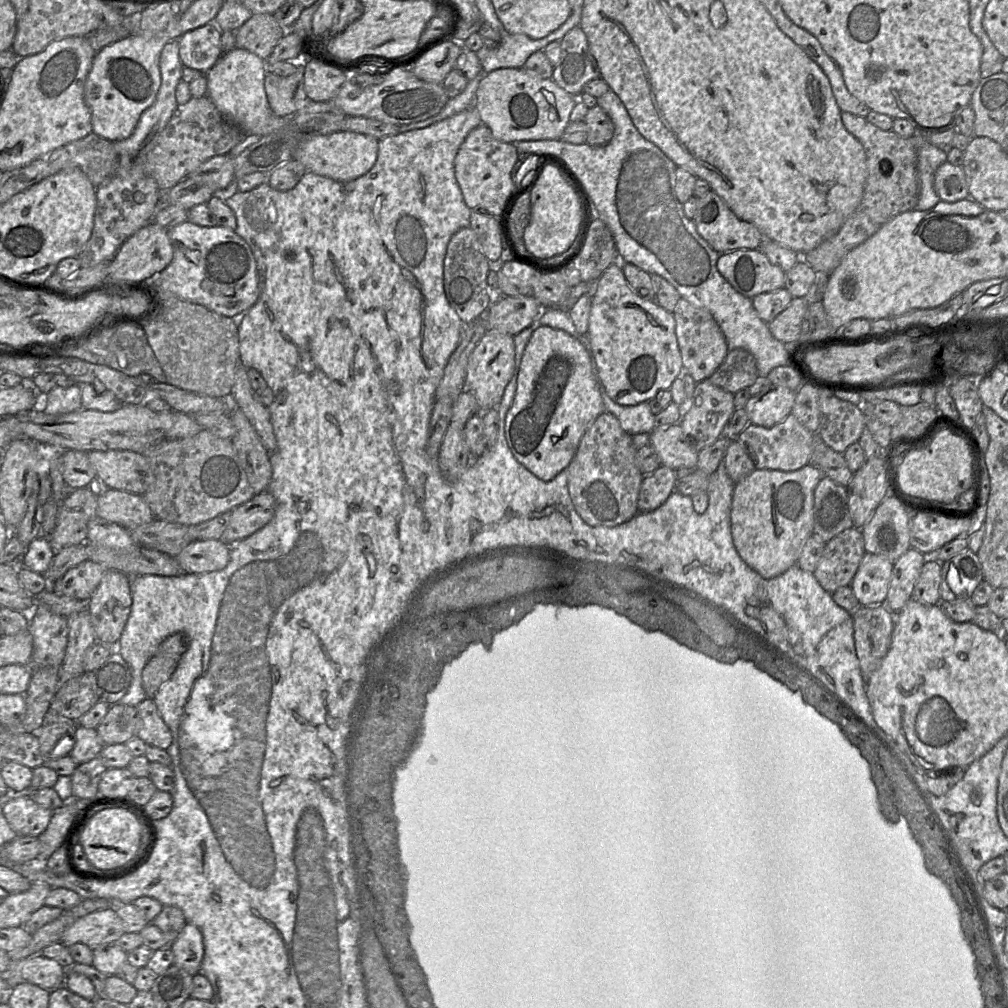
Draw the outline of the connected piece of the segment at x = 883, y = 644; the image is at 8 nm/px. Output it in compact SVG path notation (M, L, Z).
M882 603L874 607L861 606L852 615L856 655L866 681L889 650L894 613Z

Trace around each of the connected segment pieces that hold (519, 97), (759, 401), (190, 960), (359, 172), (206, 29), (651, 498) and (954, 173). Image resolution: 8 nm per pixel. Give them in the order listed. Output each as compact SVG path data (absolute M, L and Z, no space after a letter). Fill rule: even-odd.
M501 68L484 75L475 95L475 108L482 124L501 142L560 139L576 98L560 88L551 78L542 79L522 68Z
M771 383L746 402L749 423L770 428L781 422L791 413L795 396L796 391Z
M186 923L177 939L169 944L174 964L192 976L201 973L204 957L204 942L201 931L193 924Z
M339 131L303 139L296 147L293 159L301 162L307 171L339 182L348 182L366 174L375 164L378 139L351 131Z
M215 23L184 33L179 38L179 57L183 66L206 74L222 56L222 31Z
M661 465L644 475L637 503L639 512L653 511L665 502L677 484L675 471Z
M948 161L938 167L934 177L934 189L942 201L954 203L969 197L965 172L961 166Z

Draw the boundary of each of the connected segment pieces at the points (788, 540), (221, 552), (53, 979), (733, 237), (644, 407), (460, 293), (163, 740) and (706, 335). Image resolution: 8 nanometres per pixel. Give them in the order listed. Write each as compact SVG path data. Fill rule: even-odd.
M808 463L794 471L755 469L735 483L730 513L733 544L742 560L763 578L773 578L797 565L806 540L813 534L813 493L822 476L817 467Z
M194 540L174 558L188 574L220 571L230 560L230 546L221 540Z
M39 953L19 962L19 979L51 991L65 985L65 968Z
M712 190L698 198L693 221L700 236L718 253L759 249L765 239L756 226L739 219Z
M600 380L599 391L604 404L604 412L613 414L626 433L630 435L650 433L654 429L654 414L647 401L634 406L619 405L607 395Z
M470 227L459 229L450 239L444 258L443 284L450 306L464 324L478 318L494 301L487 285L490 261L480 249L478 239Z
M146 698L136 706L136 709L139 715L137 737L150 746L167 750L172 743L172 734L169 727L159 715L154 700Z
M680 297L674 311L675 333L683 370L699 383L708 379L724 361L729 349L724 334L709 311L696 307Z

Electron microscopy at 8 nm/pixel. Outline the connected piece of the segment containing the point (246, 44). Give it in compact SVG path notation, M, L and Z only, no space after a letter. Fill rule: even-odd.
M263 13L253 14L234 32L236 48L247 50L265 60L285 35L286 29L277 23L273 14Z

